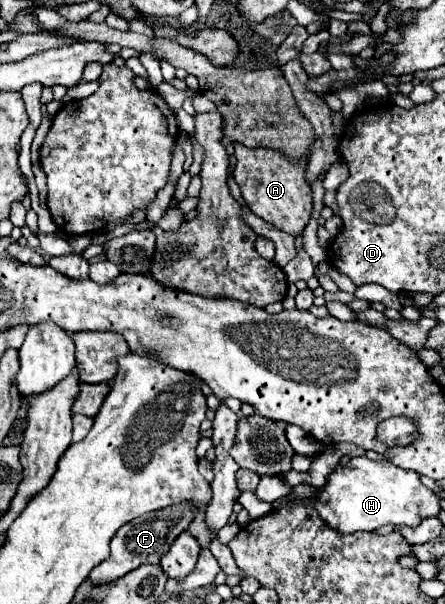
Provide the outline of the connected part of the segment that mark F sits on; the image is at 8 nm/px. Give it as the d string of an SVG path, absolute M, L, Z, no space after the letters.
M188 503L184 505L178 505L178 507L168 507L168 509L160 509L156 513L148 513L140 519L134 519L130 523L126 523L110 541L110 557L104 559L104 563L96 565L92 569L92 575L88 575L88 581L100 585L100 583L110 583L110 581L116 581L120 577L124 577L126 573L134 571L136 567L140 565L146 565L146 563L154 563L158 565L160 563L160 557L170 549L172 541L190 525L194 513L190 511Z

